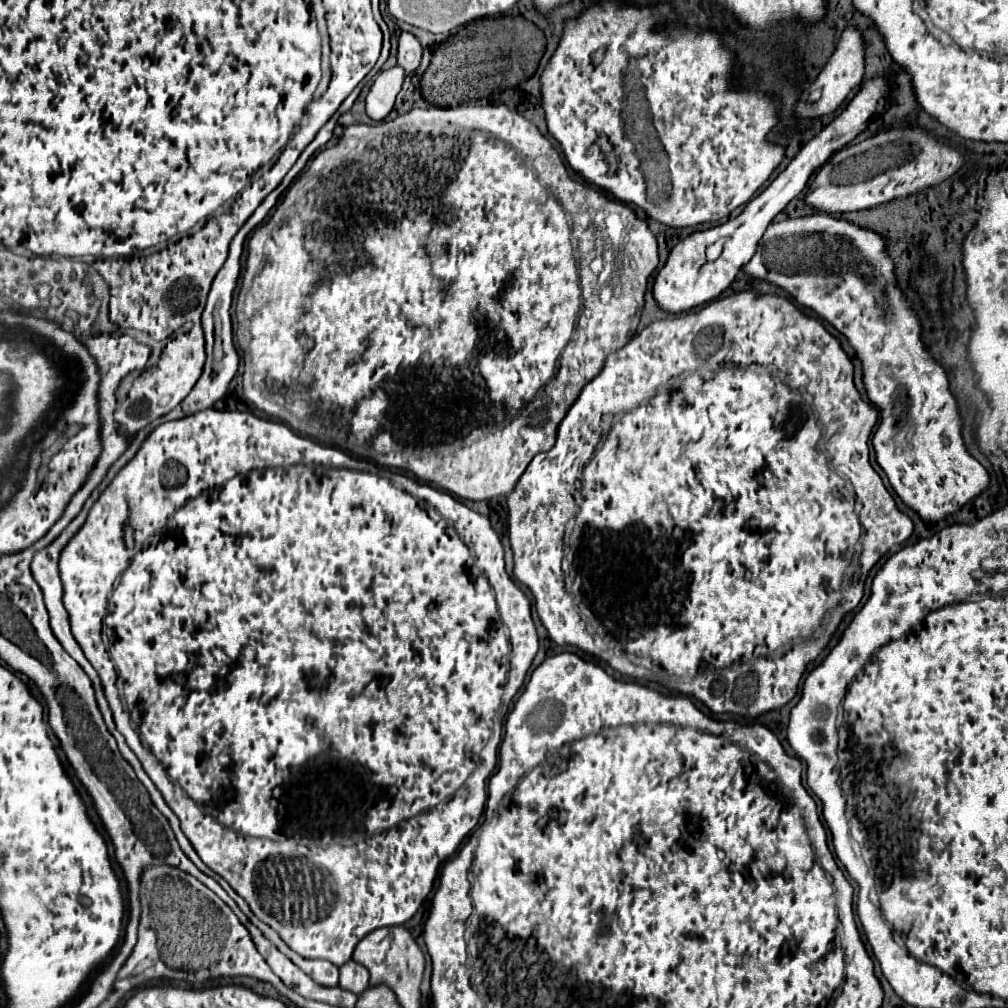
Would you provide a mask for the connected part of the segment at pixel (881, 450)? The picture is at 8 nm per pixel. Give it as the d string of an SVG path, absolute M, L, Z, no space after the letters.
M815 213L797 219L785 219L771 223L763 233L759 247L749 263L741 271L749 277L769 281L787 291L799 305L815 311L821 319L829 321L839 333L843 333L851 347L857 351L863 363L863 381L869 401L879 409L881 419L873 437L873 447L879 465L885 469L897 495L917 511L925 521L939 521L961 509L967 501L979 495L987 483L987 471L973 459L961 437L961 419L957 403L949 393L949 381L925 351L921 341L921 325L905 299L897 289L893 261L887 255L887 239L875 235L869 229L861 229L855 223L835 219L825 213Z

